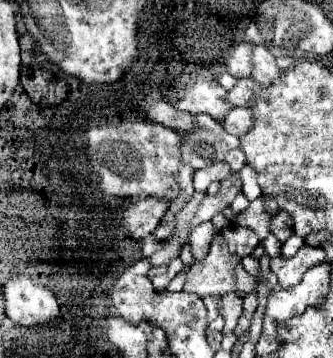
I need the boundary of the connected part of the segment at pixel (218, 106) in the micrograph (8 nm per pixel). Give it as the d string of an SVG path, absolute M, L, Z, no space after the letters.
M201 81L185 89L177 99L177 109L189 113L207 113L217 121L223 121L231 105L225 101L227 91L217 81Z

